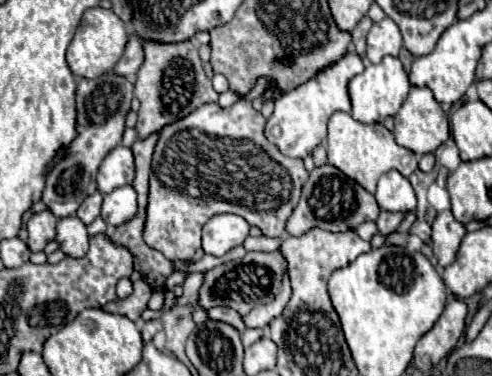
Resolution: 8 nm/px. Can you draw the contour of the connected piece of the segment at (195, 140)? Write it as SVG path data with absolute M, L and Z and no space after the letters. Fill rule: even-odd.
M257 78L255 86L231 108L221 108L219 104L205 104L187 114L185 118L165 126L159 132L159 142L155 146L151 178L149 178L149 202L147 202L147 218L145 218L145 242L159 250L165 258L193 258L195 250L201 248L201 228L203 224L223 212L233 212L243 216L251 226L263 230L265 236L281 236L285 230L285 222L293 208L299 202L301 186L307 180L307 170L303 160L287 158L273 146L263 130L265 118L261 112L253 108L253 100L263 94L269 78Z

